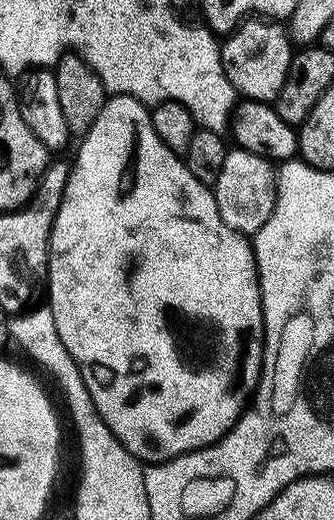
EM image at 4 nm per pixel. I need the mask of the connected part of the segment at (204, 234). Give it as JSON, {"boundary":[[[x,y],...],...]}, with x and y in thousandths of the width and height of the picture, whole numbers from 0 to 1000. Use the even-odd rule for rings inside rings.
{"boundary":[[[347,183],[323,188],[320,200],[302,210],[302,225],[290,225],[278,248],[266,248],[266,256],[246,262],[240,275],[249,277],[237,283],[237,300],[219,306],[213,338],[189,373],[189,392],[171,410],[171,425],[153,442],[153,500],[147,502],[147,562],[153,560],[153,577],[147,577],[147,588],[159,598],[162,615],[171,617],[171,635],[195,660],[195,667],[240,706],[243,721],[251,727],[254,740],[263,742],[266,756],[275,758],[278,773],[290,779],[293,792],[302,794],[302,802],[311,804],[326,825],[338,829],[398,879],[425,885],[440,894],[473,894],[533,883],[539,875],[563,875],[569,867],[608,867],[617,860],[638,858],[641,852],[659,852],[710,819],[716,804],[728,800],[751,769],[760,767],[763,752],[772,748],[775,735],[787,723],[793,602],[787,600],[775,519],[769,517],[754,462],[743,454],[686,440],[686,433],[674,433],[674,425],[662,425],[662,402],[650,402],[641,365],[617,360],[602,348],[590,348],[590,340],[578,340],[578,333],[566,333],[557,312],[539,300],[518,296],[506,287],[506,279],[494,279],[494,271],[482,271],[482,263],[470,263],[470,248],[458,248],[458,233],[452,231],[452,213],[443,200],[410,194],[383,183]]]}

